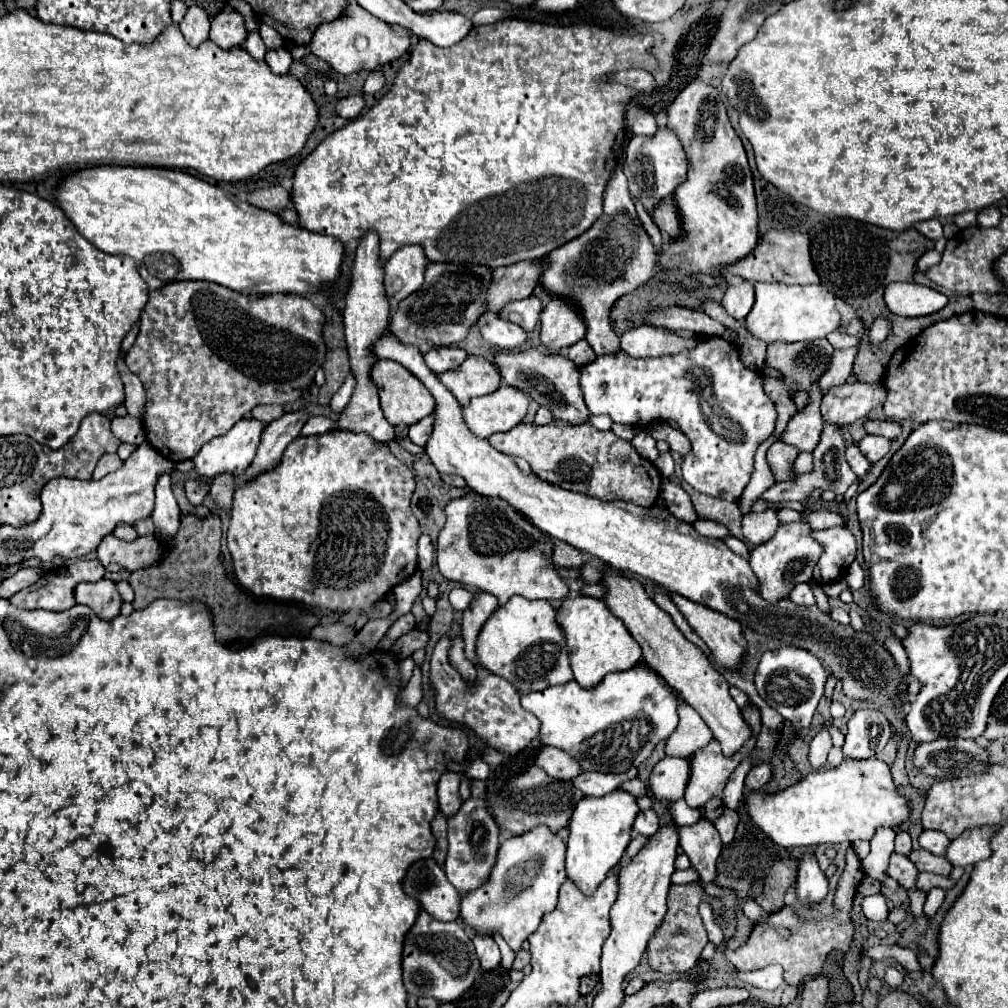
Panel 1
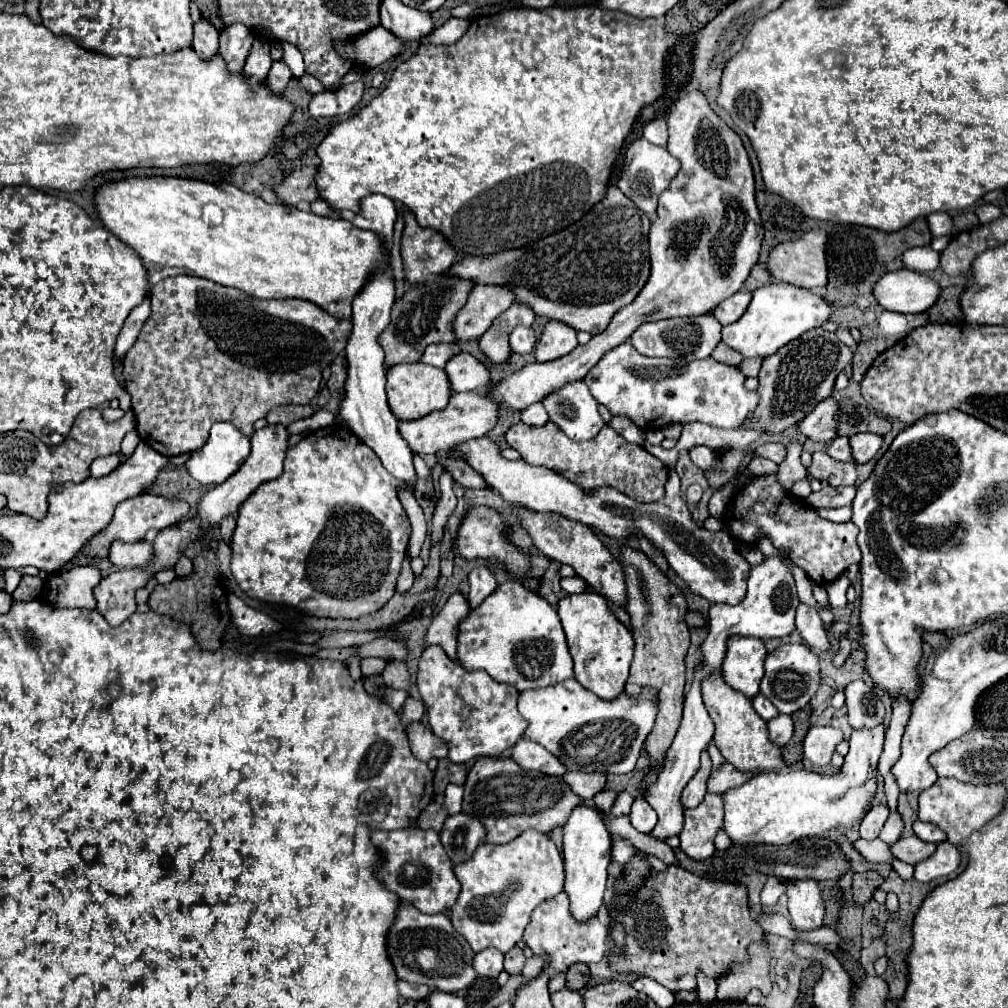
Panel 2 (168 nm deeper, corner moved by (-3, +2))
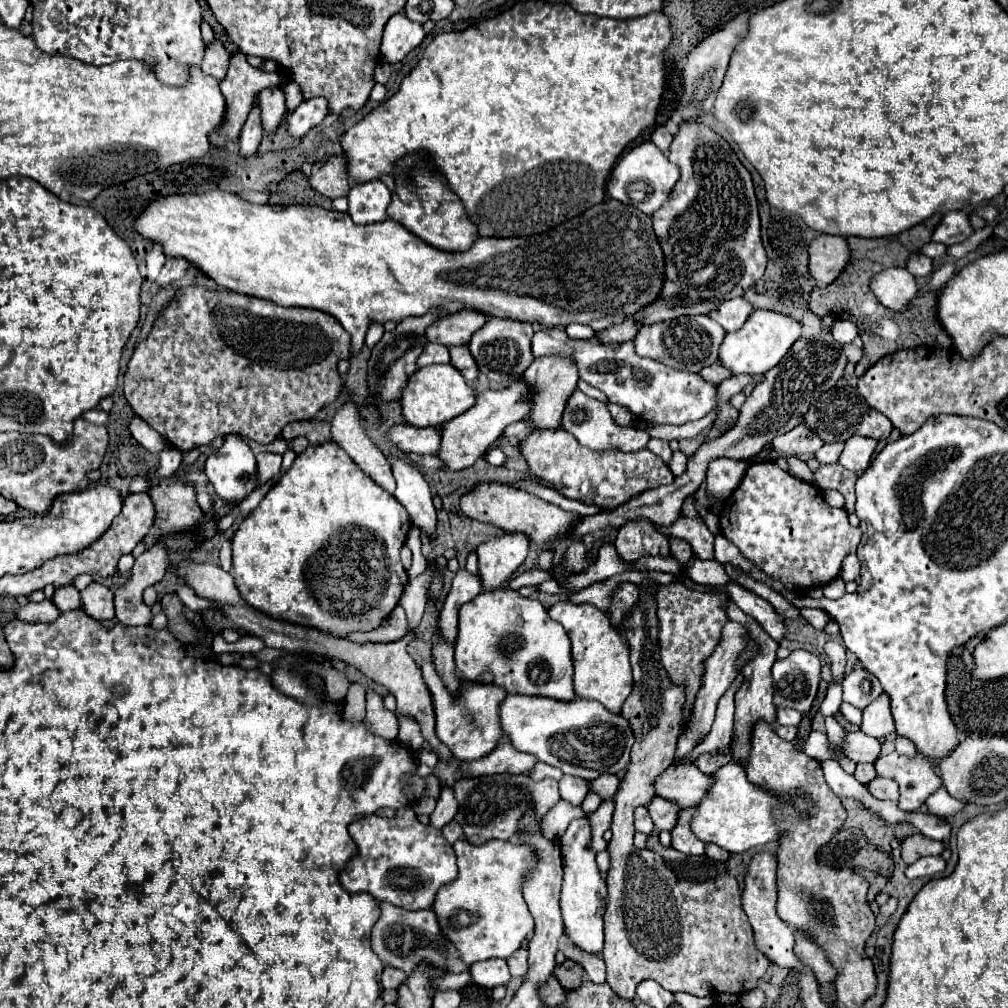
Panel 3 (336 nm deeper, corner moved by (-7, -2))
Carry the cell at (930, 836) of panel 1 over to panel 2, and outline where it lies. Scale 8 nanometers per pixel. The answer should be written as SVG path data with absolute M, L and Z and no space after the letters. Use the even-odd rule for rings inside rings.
M919 818L913 822L913 830L915 830L915 834L917 834L921 840L925 840L925 842L935 842L935 844L939 844L939 842L945 840L945 832L943 832L939 826L935 826L935 824L931 824L931 822L923 822L923 820L919 820Z

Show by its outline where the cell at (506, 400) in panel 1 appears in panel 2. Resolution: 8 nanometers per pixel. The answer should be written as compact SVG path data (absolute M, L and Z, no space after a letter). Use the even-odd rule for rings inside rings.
M475 390L475 392L463 392L463 394L453 394L451 402L445 410L431 412L419 420L411 422L399 422L399 434L405 438L409 448L415 454L437 454L437 452L447 452L455 448L457 444L463 444L473 438L485 436L497 422L497 408L493 400L487 400L487 390Z

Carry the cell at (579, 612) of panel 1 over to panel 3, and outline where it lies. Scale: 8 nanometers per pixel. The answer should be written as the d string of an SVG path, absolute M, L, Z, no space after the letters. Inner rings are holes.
M569 600L557 602L549 616L563 624L565 632L571 638L573 646L573 666L575 666L575 694L581 698L599 700L609 712L619 714L623 702L631 694L633 678L631 678L631 664L629 664L629 646L621 638L617 628L611 628L607 614L603 614L593 604L573 604Z

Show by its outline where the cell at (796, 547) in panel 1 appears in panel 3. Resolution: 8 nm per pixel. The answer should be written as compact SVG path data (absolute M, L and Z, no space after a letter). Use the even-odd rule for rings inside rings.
M729 620L723 626L723 640L719 642L719 648L711 656L707 656L707 660L705 660L703 684L701 684L697 696L695 696L695 702L693 702L693 708L691 708L691 716L685 722L685 730L679 736L677 754L675 754L675 762L677 764L685 764L685 760L691 756L695 746L699 746L707 738L707 734L711 732L711 726L713 726L713 720L715 720L717 702L727 692L727 688L735 682L735 678L739 676L739 670L735 668L735 660L739 658L739 652L743 652L743 648L747 646L747 636L749 636L749 630L747 630L745 624Z

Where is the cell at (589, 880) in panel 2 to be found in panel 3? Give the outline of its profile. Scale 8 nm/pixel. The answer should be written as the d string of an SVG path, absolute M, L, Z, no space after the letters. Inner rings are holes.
M577 818L569 824L565 836L559 840L561 856L563 856L563 888L561 888L561 914L567 936L589 954L597 954L603 948L603 914L605 914L605 898L607 898L607 882L599 872L595 862L597 852L589 848L591 844L591 826L587 818Z

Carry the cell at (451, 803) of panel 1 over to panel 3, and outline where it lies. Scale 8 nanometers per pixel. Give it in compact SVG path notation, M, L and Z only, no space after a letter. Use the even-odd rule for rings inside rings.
M433 660L423 662L421 672L433 700L437 738L449 746L457 760L479 760L479 756L491 752L491 748L495 748L495 744L499 744L499 740L505 736L503 728L499 728L499 700L503 700L507 692L503 692L503 688L495 688L495 684L471 684L471 680L463 678L459 680L457 692L451 692L437 674Z

